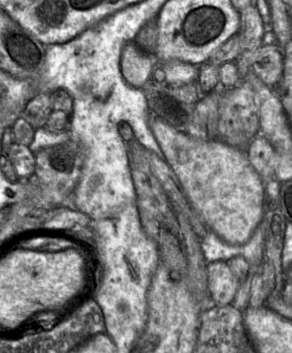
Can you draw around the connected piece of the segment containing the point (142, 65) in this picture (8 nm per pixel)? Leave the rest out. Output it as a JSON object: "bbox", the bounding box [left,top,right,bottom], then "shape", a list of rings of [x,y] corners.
{"bbox":[120,40,155,88],"shape":[[[135,40],[127,42],[121,52],[120,68],[125,82],[140,88],[152,79],[155,58],[153,53],[142,50]]]}

